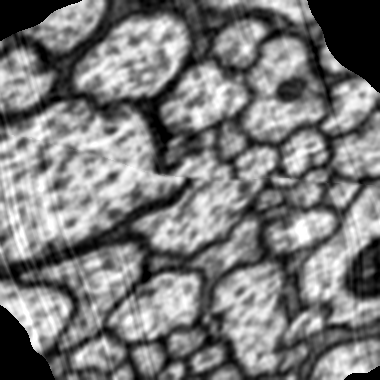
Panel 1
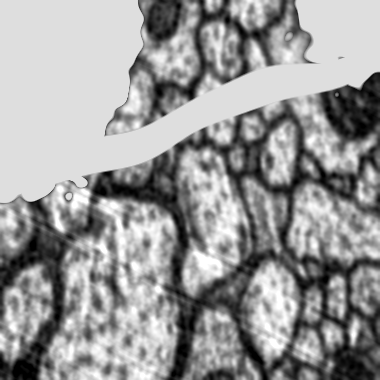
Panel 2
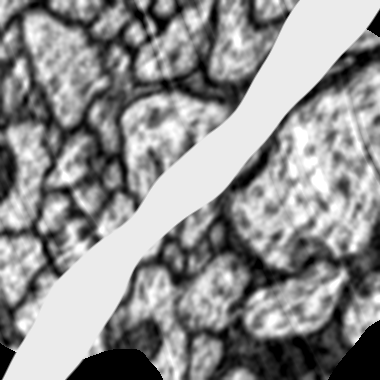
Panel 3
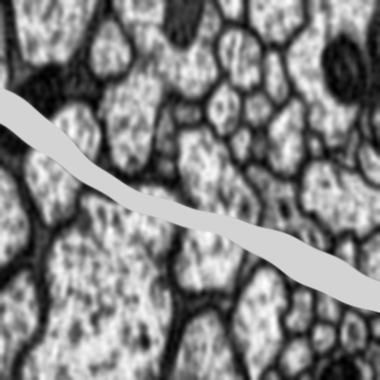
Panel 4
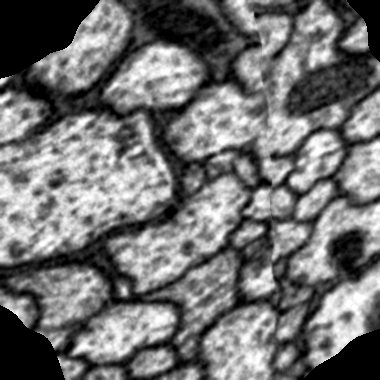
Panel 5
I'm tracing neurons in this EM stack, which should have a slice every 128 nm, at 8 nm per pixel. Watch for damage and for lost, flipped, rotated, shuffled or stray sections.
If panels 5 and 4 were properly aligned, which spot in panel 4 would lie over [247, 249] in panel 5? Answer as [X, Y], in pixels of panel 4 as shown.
[258, 156]

